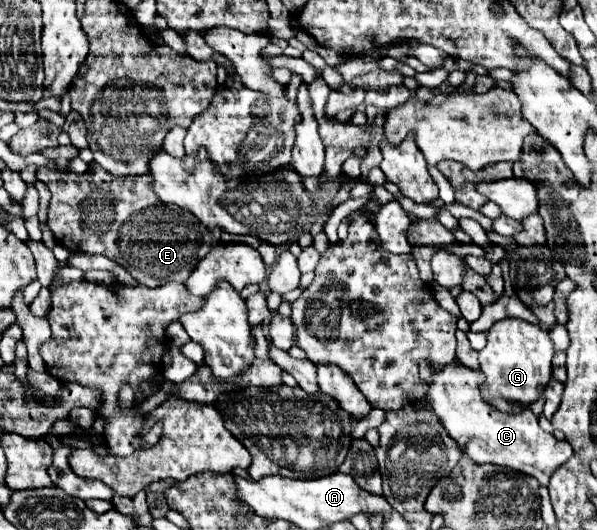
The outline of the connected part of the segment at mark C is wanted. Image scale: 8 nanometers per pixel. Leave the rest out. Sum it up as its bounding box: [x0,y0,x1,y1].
[420,361,572,487]

